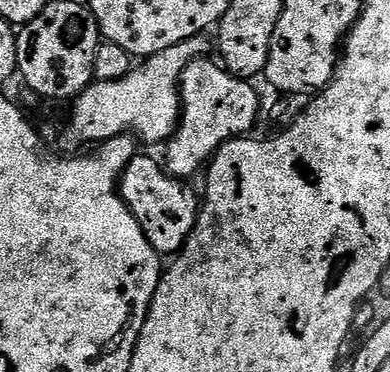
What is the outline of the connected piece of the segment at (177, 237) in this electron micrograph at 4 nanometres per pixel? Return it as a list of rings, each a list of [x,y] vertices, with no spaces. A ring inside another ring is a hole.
[[[144,155],[134,157],[121,175],[119,192],[122,199],[127,203],[129,210],[135,215],[139,227],[143,227],[143,235],[147,235],[151,247],[155,247],[158,253],[162,255],[176,255],[180,253],[182,247],[187,243],[187,239],[197,222],[199,193],[198,190],[196,193],[189,186],[192,184],[175,177],[170,177],[168,172],[158,162],[157,165],[151,158],[144,157]]]

